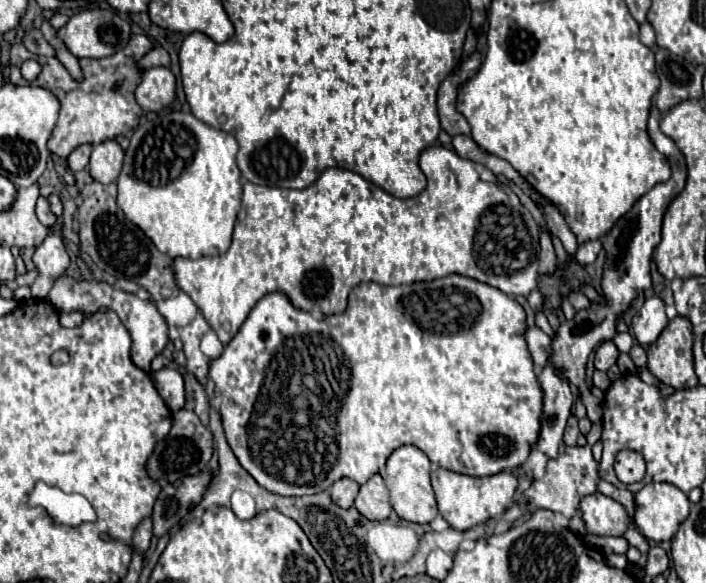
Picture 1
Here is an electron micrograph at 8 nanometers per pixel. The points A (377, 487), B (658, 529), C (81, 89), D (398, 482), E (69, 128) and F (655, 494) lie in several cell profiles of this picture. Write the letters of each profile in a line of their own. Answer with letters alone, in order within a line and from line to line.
A
B F
C E
D

